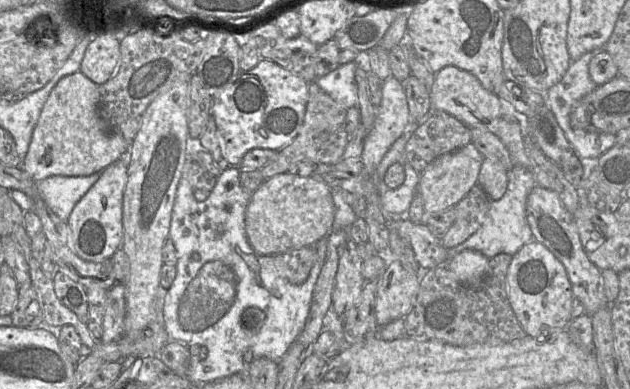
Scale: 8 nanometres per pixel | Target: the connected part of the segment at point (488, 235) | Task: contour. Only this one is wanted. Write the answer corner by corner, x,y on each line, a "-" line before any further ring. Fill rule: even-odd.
514,165
508,171
508,184
505,194
499,200
491,200
484,221
474,234
458,246
448,249
446,262
464,250
479,251
488,259
499,253
513,256
523,245
532,241
533,234
526,218
526,202
529,193
536,186
534,174
533,170

